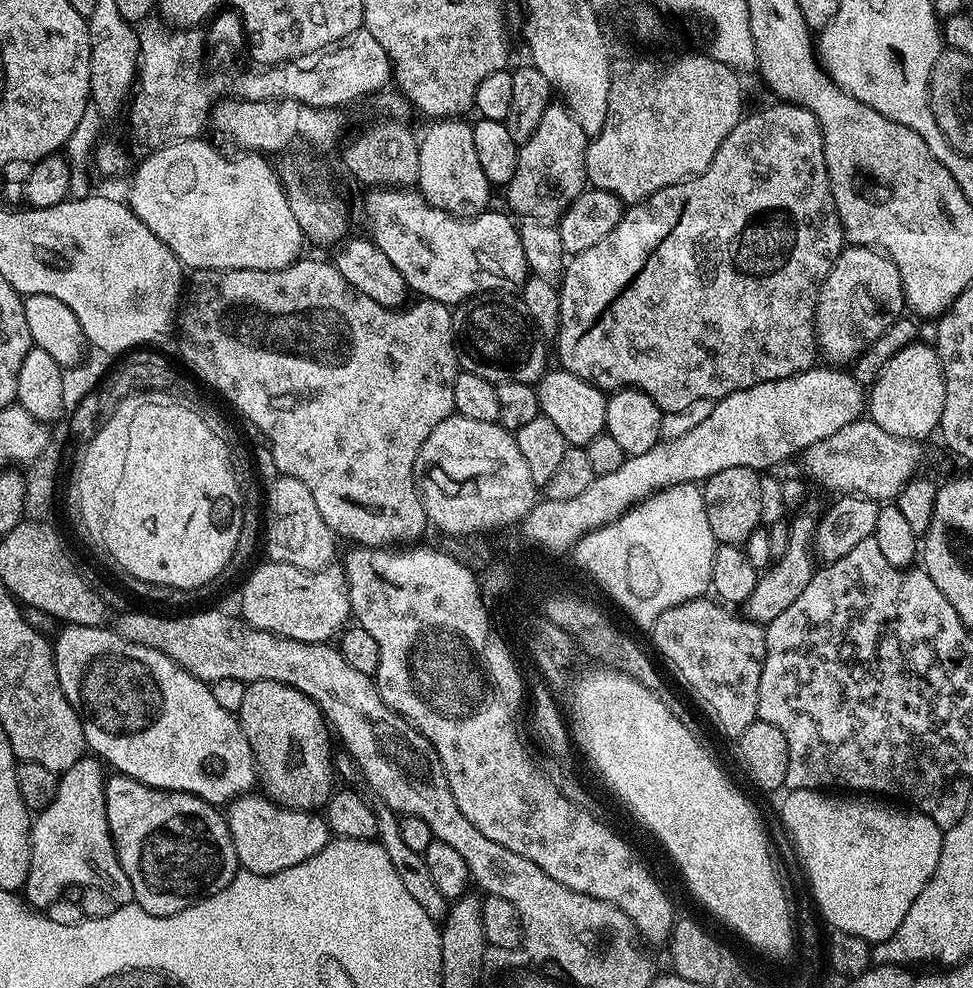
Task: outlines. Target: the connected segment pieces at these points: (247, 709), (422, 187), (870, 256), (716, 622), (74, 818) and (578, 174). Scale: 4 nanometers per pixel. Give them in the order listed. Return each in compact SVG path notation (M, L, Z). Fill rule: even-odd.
M254 680L246 687L238 719L262 784L264 780L263 795L293 812L323 809L332 798L338 773L332 752L334 736L319 705L290 684Z
M440 118L428 133L424 140L419 141L420 146L420 178L418 191L428 203L436 208L441 208L449 216L471 218L479 216L481 212L489 207L488 191L490 185L486 174L482 174L482 166L478 166L478 154L474 154L474 142L472 141L472 124L469 121L460 120L464 118Z
M848 246L840 253L830 274L822 282L816 299L816 347L819 355L824 356L829 365L848 366L851 360L859 361L875 340L905 311L904 291L900 281L900 272L894 261L885 253L863 246Z
M712 598L688 600L685 604L674 606L661 614L652 625L650 635L657 650L664 655L665 662L688 687L688 692L696 699L697 706L716 723L717 730L724 736L739 738L758 719L758 690L766 658L766 638L765 629L761 625L739 615L731 616L727 611L731 612L723 603Z
M82 758L63 773L56 799L37 815L40 816L37 820L35 817L31 825L32 861L22 896L33 909L47 909L55 900L61 899L63 888L70 883L106 890L118 906L133 903L130 878L126 878L126 870L122 868L108 828L105 765L99 759L88 759Z
M556 106L549 107L544 113L542 122L538 126L536 133L529 138L520 149L520 161L516 167L516 173L511 182L506 185L508 192L509 209L517 208L524 212L525 217L535 218L543 222L552 222L563 213L564 209L585 191L588 175L584 169L584 149L586 147L586 137L582 126L574 122L571 112L561 110L559 112Z

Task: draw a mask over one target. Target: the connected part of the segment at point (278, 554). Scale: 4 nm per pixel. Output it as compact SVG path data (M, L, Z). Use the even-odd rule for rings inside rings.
M281 475L279 479L280 481L273 486L272 493L268 492L266 496L267 559L289 563L290 566L298 567L304 572L317 572L331 565L337 559L336 533L330 530L330 526L326 526L310 490L306 490L302 482L286 475Z

